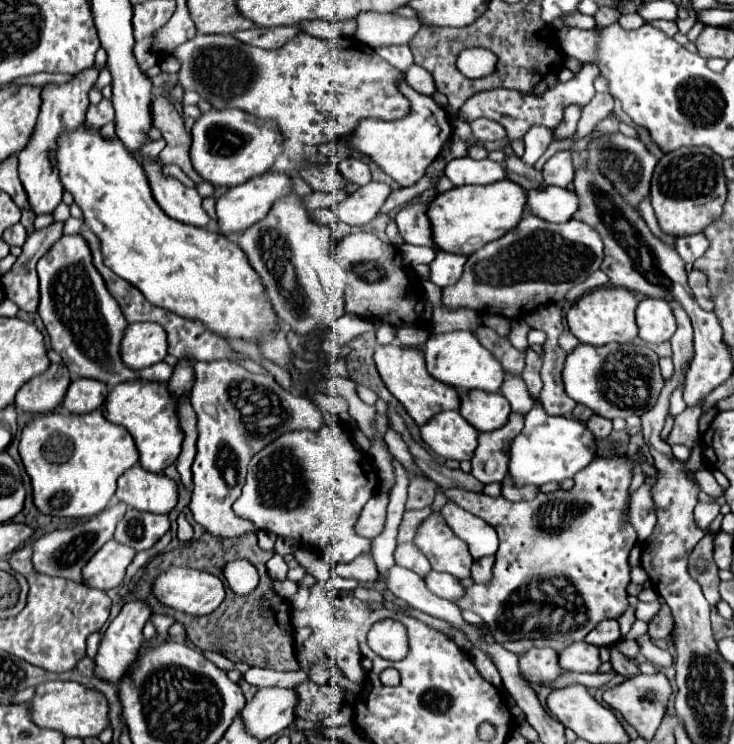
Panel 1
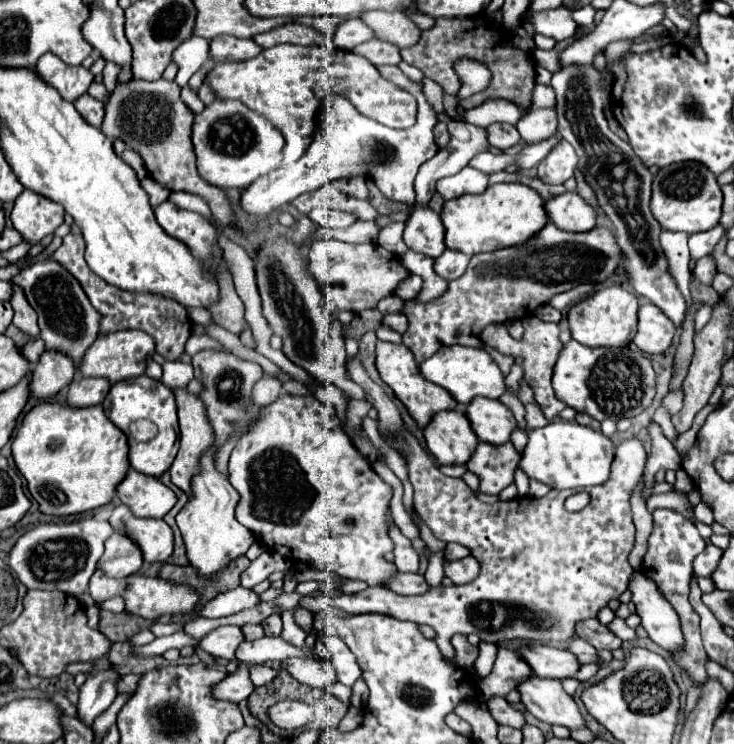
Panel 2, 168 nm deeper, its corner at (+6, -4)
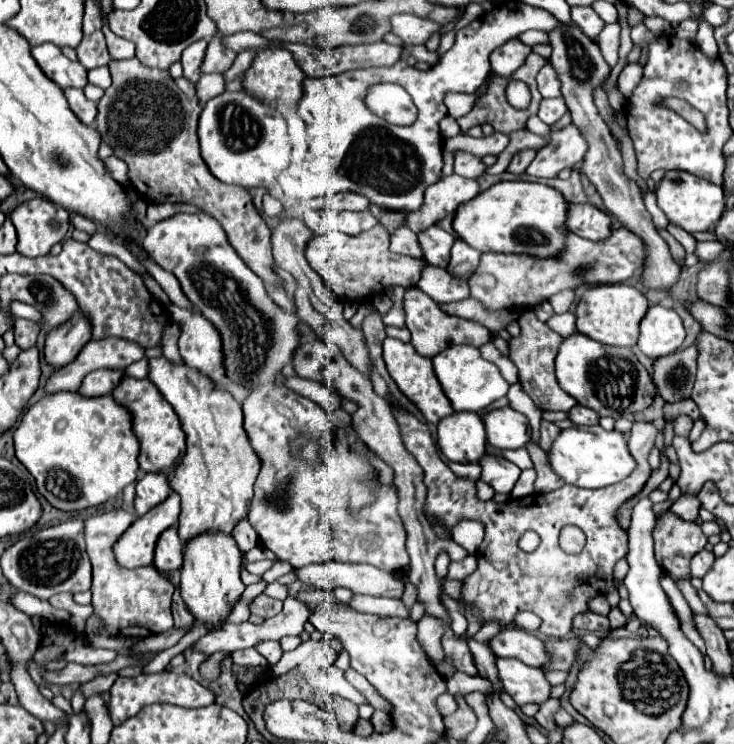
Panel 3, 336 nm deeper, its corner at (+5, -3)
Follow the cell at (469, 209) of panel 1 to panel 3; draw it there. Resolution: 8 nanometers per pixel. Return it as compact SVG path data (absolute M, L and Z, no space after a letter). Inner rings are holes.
M499 181L457 209L453 229L481 253L525 253L547 259L547 255L559 255L559 251L563 251L567 207L567 199L543 183Z

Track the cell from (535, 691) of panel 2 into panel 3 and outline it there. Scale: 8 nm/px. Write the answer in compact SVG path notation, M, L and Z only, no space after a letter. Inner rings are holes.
M497 657L495 665L505 693L509 693L519 707L525 703L541 705L549 699L551 685L545 681L541 669L527 667L525 663L519 663L519 659L503 659L503 657Z

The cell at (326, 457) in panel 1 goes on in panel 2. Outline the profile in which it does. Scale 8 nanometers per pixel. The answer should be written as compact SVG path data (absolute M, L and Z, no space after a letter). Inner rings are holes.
M282 394L276 402L264 408L262 416L236 442L230 456L230 484L240 494L236 520L254 532L266 548L286 546L294 560L310 562L316 568L322 566L324 572L342 578L362 580L368 586L382 586L382 580L390 580L390 576L398 574L398 568L384 558L384 552L392 550L386 524L392 488L380 480L372 470L372 464L352 446L352 442L348 462L348 442L350 440L340 428L334 406L324 404L314 396Z

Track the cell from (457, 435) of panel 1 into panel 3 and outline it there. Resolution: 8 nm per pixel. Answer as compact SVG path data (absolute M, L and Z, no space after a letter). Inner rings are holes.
M461 411L439 421L437 443L449 461L477 463L485 455L485 427L479 413Z

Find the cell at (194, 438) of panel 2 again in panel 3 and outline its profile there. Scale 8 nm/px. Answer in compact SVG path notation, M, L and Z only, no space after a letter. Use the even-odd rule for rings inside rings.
M165 357L149 359L147 379L173 405L187 435L187 453L181 465L175 467L175 479L171 481L171 489L181 495L177 533L183 545L203 533L219 531L231 535L235 525L247 519L253 483L261 467L243 429L241 405L227 389L217 387L201 371L171 363Z

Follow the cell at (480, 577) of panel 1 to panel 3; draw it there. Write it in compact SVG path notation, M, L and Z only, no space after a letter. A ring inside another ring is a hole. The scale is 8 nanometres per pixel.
M467 555L463 561L457 561L457 563L451 563L451 565L449 565L447 579L463 581L463 579L469 577L475 569L477 569L477 557L475 557L475 555Z

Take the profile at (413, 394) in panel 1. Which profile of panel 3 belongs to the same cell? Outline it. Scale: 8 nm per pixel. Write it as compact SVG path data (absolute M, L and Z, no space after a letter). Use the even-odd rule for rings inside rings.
M387 337L383 341L383 359L385 359L385 365L389 369L389 375L393 377L393 381L399 385L399 389L403 391L403 395L407 395L417 407L419 411L423 413L423 417L429 421L429 423L439 423L443 417L451 415L453 409L451 409L451 403L449 399L443 395L443 389L439 387L439 381L435 377L435 371L433 371L433 361L429 357L421 357L411 343L403 343L399 339L393 339L393 337Z

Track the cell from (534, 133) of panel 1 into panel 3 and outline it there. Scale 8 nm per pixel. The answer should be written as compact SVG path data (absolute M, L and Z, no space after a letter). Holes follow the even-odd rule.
M557 97L557 99L543 99L541 105L539 105L537 117L539 117L543 123L553 125L555 121L561 119L561 115L563 115L565 111L567 111L567 105L565 105L565 101L563 101L561 97Z

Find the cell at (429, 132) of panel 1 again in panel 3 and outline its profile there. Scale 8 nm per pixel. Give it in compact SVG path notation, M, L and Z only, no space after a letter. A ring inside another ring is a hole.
M509 1L459 29L455 35L455 45L429 71L419 71L409 67L405 61L399 61L393 67L355 69L319 79L307 77L303 81L303 99L299 99L297 113L307 125L311 153L317 159L309 159L305 163L307 171L285 171L279 177L281 191L295 191L295 195L299 195L297 199L329 199L335 193L351 191L367 197L377 207L387 207L389 211L419 209L423 205L425 189L441 179L443 141L439 133L439 119L447 115L443 105L445 93L473 93L491 73L489 55L493 49L527 29L551 31L555 27L559 27L559 21L549 11L519 1ZM375 83L397 83L411 95L417 107L417 119L413 125L391 125L367 109L365 95ZM289 177L293 177L295 185L289 183Z

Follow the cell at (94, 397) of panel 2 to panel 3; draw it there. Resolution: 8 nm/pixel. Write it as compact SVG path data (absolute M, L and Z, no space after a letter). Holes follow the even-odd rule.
M97 369L93 373L89 373L83 379L83 385L79 389L81 395L85 397L101 397L101 395L109 395L121 381L123 373L121 371L113 371L113 369Z

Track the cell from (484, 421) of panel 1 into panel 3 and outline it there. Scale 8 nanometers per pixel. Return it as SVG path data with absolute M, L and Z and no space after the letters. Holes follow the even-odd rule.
M503 407L483 415L487 439L497 449L519 449L531 439L529 421L523 413Z

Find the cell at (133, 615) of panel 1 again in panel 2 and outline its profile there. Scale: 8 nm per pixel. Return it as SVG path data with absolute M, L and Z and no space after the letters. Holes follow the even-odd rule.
M110 668L110 672L94 672L94 676L88 676L86 682L80 688L80 702L78 712L80 720L86 726L92 726L94 718L102 714L118 696L116 684L120 680L118 668Z

